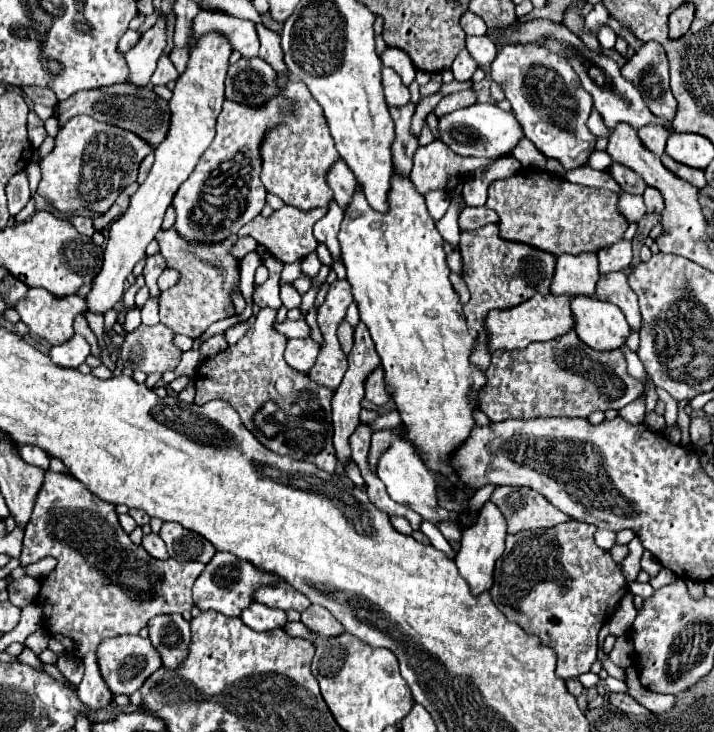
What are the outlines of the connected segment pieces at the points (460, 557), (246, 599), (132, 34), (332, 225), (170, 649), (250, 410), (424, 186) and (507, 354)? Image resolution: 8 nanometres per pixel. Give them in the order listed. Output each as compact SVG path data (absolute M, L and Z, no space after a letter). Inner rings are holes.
M488 501L482 507L480 515L478 515L478 523L462 531L462 547L456 553L456 557L454 557L454 561L458 565L458 571L470 583L470 591L474 595L492 589L492 585L494 585L492 571L494 571L496 559L502 555L504 541L506 541L506 521L504 521L500 509L492 501Z
M216 553L200 573L198 581L194 581L192 593L196 607L200 607L202 611L216 609L228 617L240 617L240 613L254 601L254 591L266 585L274 585L272 573L252 565L250 561L242 561L230 553Z
M128 31L128 33L120 39L120 43L118 43L118 51L120 51L120 53L126 53L134 43L138 43L138 37L140 37L138 31Z
M332 201L326 217L322 217L322 219L314 225L314 237L318 239L318 243L324 243L324 245L328 247L328 251L332 253L332 259L334 259L334 261L340 261L340 243L338 243L336 235L338 235L338 231L340 231L342 219L344 219L342 209L338 209L336 201Z
M156 615L148 621L148 637L166 667L178 665L190 643L190 623L182 615Z
M270 307L262 309L256 315L254 325L246 331L246 335L238 343L230 345L226 351L202 363L202 367L194 377L196 385L194 403L204 405L212 399L226 399L238 411L244 427L252 431L252 435L264 447L280 455L292 455L296 459L310 461L320 469L334 473L338 459L334 457L332 449L332 407L330 407L332 391L286 365L282 353L286 349L288 339L276 333L276 329L272 327L274 319L276 319L276 309ZM282 389L288 389L288 393L284 393ZM268 399L272 399L286 415L286 427L272 437L266 437L254 425L254 413Z
M432 141L426 147L418 147L410 181L418 193L428 193L434 189L444 189L444 183L450 175L462 177L466 171L490 163L492 161L478 161L476 157L458 157L454 151L446 149L444 143Z
M576 331L544 343L530 343L526 349L498 349L492 353L492 363L486 369L488 383L484 385L478 403L480 409L490 417L490 421L506 419L534 419L534 417L588 417L592 411L622 409L624 405L638 399L644 391L642 381L634 379L626 369L626 357L622 351L614 353L594 353L586 343L582 343Z

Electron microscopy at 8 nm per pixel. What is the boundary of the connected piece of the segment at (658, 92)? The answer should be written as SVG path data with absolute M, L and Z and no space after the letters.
M644 43L642 49L634 53L630 61L626 61L626 65L620 67L620 71L638 87L642 99L654 115L666 117L668 121L674 119L676 99L668 85L666 53L662 53L662 47L658 43Z

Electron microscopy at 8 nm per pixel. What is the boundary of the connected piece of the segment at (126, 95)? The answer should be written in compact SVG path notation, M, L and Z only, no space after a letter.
M122 83L122 85L110 85L102 89L94 89L90 93L74 93L74 97L68 97L66 101L60 101L56 107L56 119L60 125L70 121L74 115L86 113L98 121L122 127L126 131L136 133L140 139L144 139L150 147L158 147L168 133L170 127L170 109L168 101L158 97L154 91L148 87L138 87L132 83Z

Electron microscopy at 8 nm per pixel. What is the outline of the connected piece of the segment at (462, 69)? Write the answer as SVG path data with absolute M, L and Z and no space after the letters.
M462 49L462 51L456 55L456 59L454 59L454 63L452 63L450 69L452 69L456 81L468 81L468 79L472 79L474 71L478 69L478 65L476 65L476 61L472 59L472 55L470 55L466 49Z

